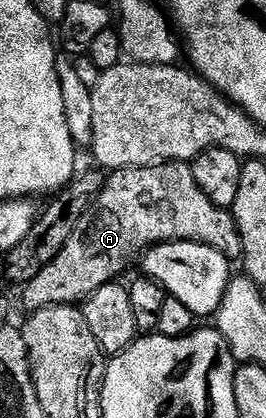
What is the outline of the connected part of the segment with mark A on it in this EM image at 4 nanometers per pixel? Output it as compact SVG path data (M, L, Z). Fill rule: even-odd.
M164 162L148 168L112 171L102 194L95 199L89 219L59 256L25 285L23 300L32 313L66 304L82 305L101 286L118 281L127 264L135 259L136 263L155 245L170 244L172 240L213 246L232 262L243 255L243 239L234 216L205 198L205 190L197 186L190 163Z

